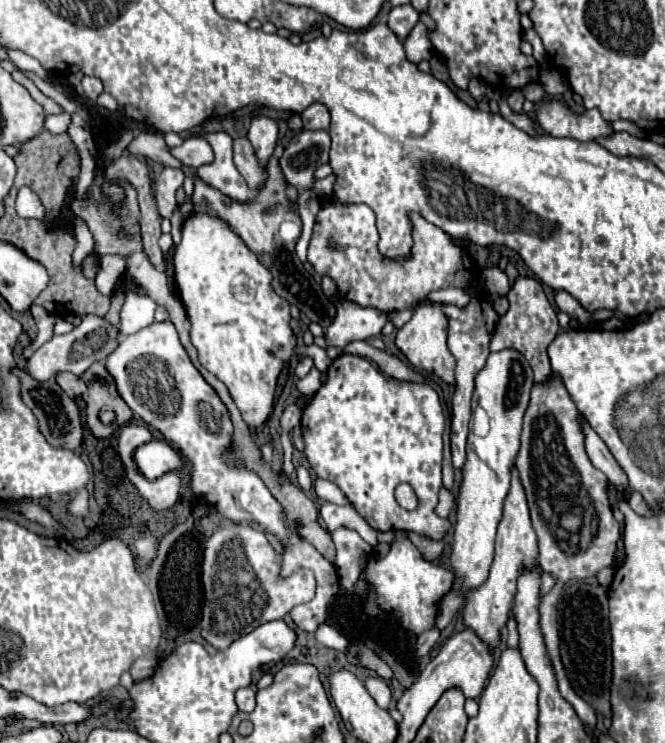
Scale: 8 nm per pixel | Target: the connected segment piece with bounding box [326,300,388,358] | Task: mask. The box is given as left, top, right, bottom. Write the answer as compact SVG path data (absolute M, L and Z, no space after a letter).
M340 300L336 302L336 318L326 330L328 336L328 356L336 358L342 348L356 340L368 340L378 336L388 316L376 308L360 308L358 304Z

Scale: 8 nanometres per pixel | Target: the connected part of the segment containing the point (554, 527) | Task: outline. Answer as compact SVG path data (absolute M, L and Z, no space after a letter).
M558 376L548 380L548 384L536 384L532 388L532 398L524 414L522 426L522 446L516 458L516 468L520 482L526 490L532 528L538 536L538 564L544 572L556 576L556 586L542 598L540 604L540 624L546 640L546 648L556 670L558 686L562 696L574 706L578 718L589 726L597 723L597 714L576 692L572 692L564 666L558 654L558 626L556 626L556 604L564 582L572 578L594 576L604 566L614 560L616 542L620 538L620 526L612 516L608 502L608 478L604 472L594 468L584 450L584 436L580 432L580 412L572 404L564 384Z

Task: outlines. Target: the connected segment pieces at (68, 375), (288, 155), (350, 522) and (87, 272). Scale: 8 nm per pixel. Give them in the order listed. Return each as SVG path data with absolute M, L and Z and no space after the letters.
M60 372L60 376L56 376L56 382L70 398L80 398L86 392L84 380L72 372Z
M302 130L296 134L280 156L280 168L286 184L302 194L314 188L314 172L328 162L330 136L324 130Z
M322 504L320 506L320 518L324 520L326 524L326 530L332 534L336 532L338 528L348 528L348 530L356 530L368 544L376 546L378 540L376 540L376 530L372 530L366 520L350 506L336 506L336 504Z
M90 252L90 254L82 260L82 274L84 274L86 278L94 278L94 276L98 274L98 270L100 270L100 258L98 258L94 252Z

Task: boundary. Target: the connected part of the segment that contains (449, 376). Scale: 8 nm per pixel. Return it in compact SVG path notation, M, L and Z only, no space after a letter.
M438 304L436 306L420 306L420 308L414 310L410 322L406 322L398 330L394 342L400 348L400 352L410 360L410 364L414 368L424 370L428 374L436 374L446 384L454 384L456 360L446 346L446 330L448 330L448 322L446 322L446 316L444 316L444 312L440 310Z

